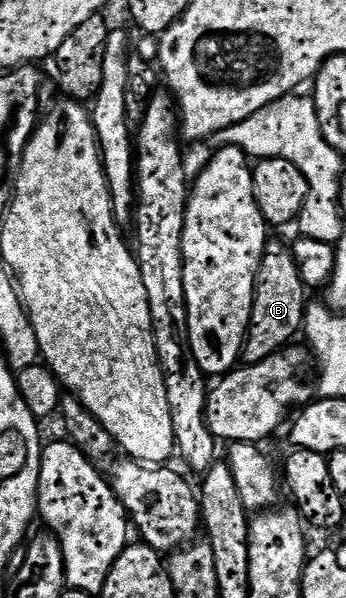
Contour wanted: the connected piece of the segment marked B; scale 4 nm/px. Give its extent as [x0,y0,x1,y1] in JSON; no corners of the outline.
[242,238,306,365]

